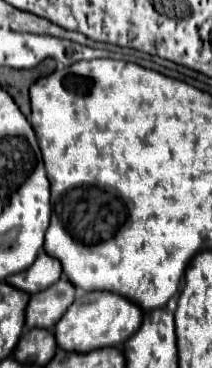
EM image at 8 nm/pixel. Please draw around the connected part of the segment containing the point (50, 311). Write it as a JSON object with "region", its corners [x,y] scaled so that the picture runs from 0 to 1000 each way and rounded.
{"region":[[[288,753],[259,774],[146,802],[118,840],[118,889],[156,894],[259,894],[259,872],[297,861],[316,834],[354,818],[354,780]]]}

